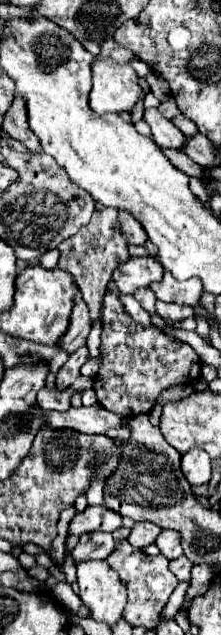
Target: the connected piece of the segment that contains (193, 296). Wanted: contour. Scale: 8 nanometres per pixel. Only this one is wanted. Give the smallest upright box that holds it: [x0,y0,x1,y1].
[149,272,203,306]

